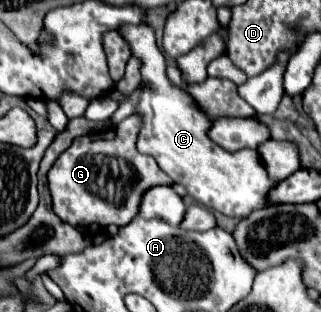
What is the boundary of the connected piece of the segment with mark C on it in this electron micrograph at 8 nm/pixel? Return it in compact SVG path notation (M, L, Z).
M140 24L126 26L120 30L120 34L130 42L132 54L142 60L142 80L148 82L136 110L136 114L144 120L138 136L138 150L154 156L158 166L206 208L218 210L232 218L244 218L250 216L250 212L270 206L268 192L276 188L278 182L268 176L256 150L246 148L232 154L208 138L208 128L212 122L194 104L192 96L168 80L166 62L156 46L154 30L148 24Z

